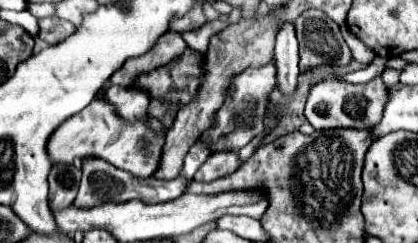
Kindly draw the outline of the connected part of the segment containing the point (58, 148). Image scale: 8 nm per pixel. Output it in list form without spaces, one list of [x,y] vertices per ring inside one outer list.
[[[96,99],[86,109],[82,109],[82,113],[76,113],[74,117],[70,117],[50,135],[46,151],[50,153],[52,163],[72,165],[76,157],[94,155],[116,165],[118,169],[132,173],[134,177],[150,177],[158,167],[162,143],[164,143],[164,133],[156,135],[140,121],[130,123],[122,119],[112,109],[110,103],[102,103]]]

